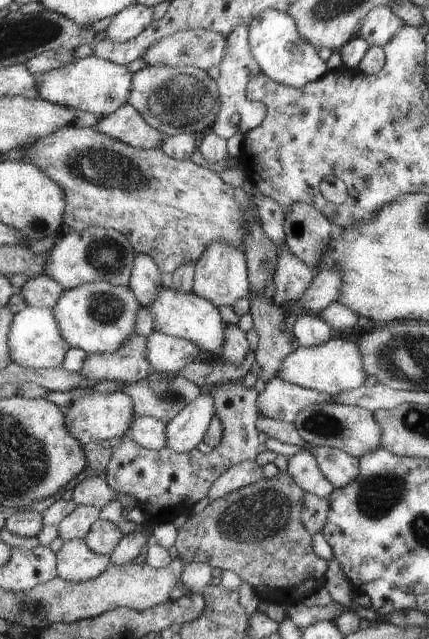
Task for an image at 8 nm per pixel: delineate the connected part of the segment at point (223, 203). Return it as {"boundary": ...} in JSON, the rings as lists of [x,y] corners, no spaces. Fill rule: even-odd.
{"boundary":[[[68,125],[58,128],[56,132],[22,146],[21,151],[24,152],[22,160],[38,166],[46,176],[62,186],[66,194],[64,224],[74,228],[74,231],[91,227],[120,231],[120,234],[130,240],[137,253],[153,256],[154,262],[167,277],[180,265],[198,262],[210,242],[224,240],[236,248],[244,247],[246,210],[258,208],[252,192],[230,186],[211,168],[203,167],[190,159],[172,158],[160,149],[139,149],[124,144],[96,132],[92,127]]]}

